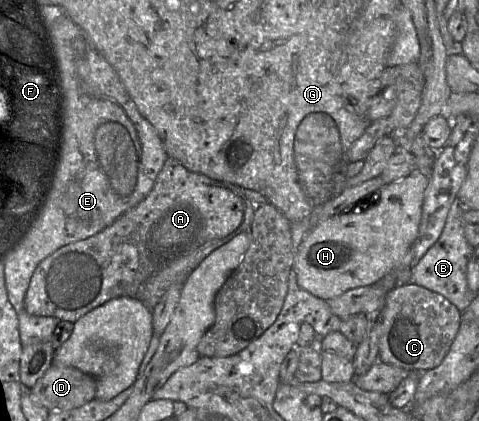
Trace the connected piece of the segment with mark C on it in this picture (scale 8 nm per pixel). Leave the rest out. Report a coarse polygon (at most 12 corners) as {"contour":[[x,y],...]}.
{"contour":[[408,283],[387,294],[379,361],[438,366],[461,312]]}

